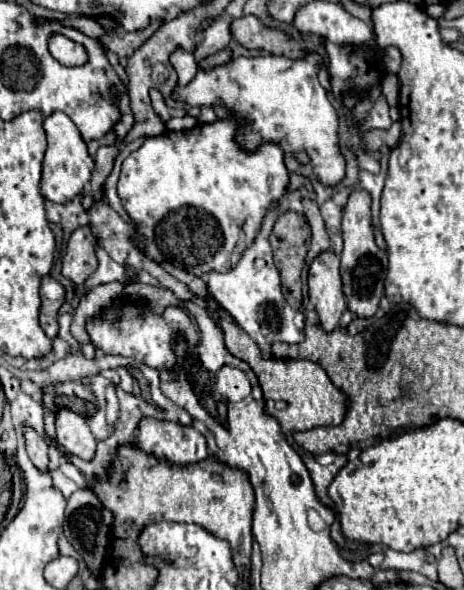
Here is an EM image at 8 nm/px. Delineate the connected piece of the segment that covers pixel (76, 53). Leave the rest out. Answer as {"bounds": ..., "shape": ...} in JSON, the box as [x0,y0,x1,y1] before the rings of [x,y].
{"bounds":[49,35,87,67],"shape":[[[53,35],[51,37],[49,51],[61,65],[67,65],[67,67],[85,65],[85,61],[87,61],[85,47],[67,39],[67,37],[63,37],[63,35]]]}

